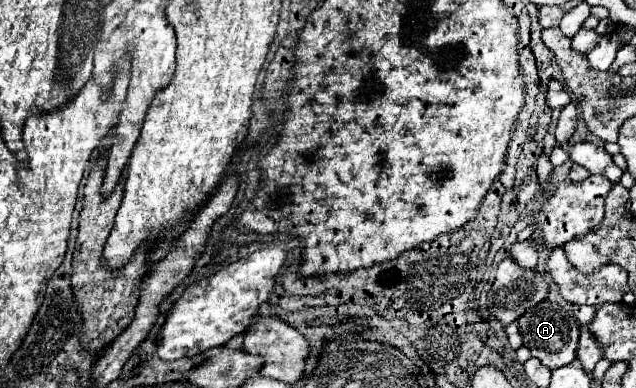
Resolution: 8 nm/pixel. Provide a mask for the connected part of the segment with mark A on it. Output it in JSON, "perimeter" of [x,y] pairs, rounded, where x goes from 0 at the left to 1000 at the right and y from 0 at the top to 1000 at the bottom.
{"perimeter":[[[857,771],[854,781],[847,781],[847,791],[838,791],[835,802],[829,802],[829,812],[819,812],[813,822],[813,838],[822,863],[822,889],[835,905],[835,920],[844,920],[857,946],[876,951],[876,946],[895,941],[904,925],[904,899],[910,879],[910,838],[904,817],[892,796],[885,796],[879,781],[866,781]]]}

